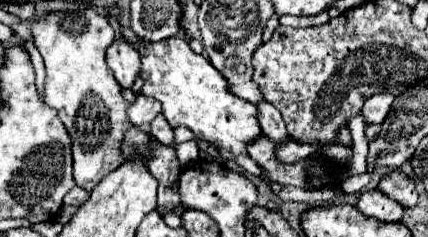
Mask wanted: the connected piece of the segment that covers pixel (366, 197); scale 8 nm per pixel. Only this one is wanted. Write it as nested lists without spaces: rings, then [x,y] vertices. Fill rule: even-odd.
[[[372,189],[372,191],[364,191],[360,195],[360,201],[358,201],[358,209],[368,215],[368,217],[376,217],[380,221],[400,221],[402,219],[402,213],[404,213],[404,207],[390,199],[388,195],[384,195],[382,191],[378,189]]]

